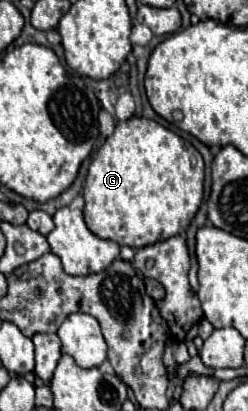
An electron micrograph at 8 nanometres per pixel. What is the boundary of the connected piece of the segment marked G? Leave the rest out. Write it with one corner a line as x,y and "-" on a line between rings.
132,116
116,124
112,136
90,162
84,184
84,220
90,232
130,248
142,248
188,228
204,198
200,152
162,124

